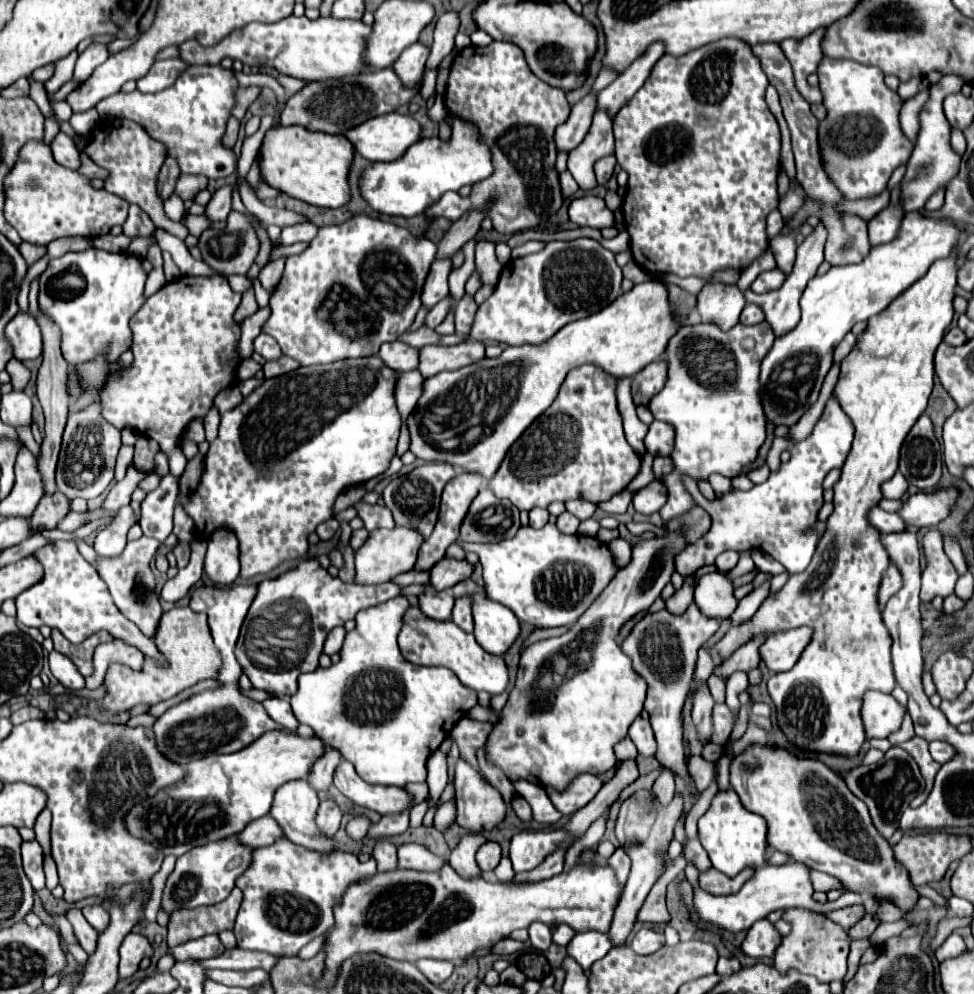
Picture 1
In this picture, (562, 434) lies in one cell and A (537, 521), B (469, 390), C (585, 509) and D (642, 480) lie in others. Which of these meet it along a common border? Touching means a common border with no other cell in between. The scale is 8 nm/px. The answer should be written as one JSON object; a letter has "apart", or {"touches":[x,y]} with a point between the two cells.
{"A":{"touches":[537,507]},"B":{"touches":[550,405]},"C":{"touches":[582,499]},"D":{"touches":[638,470]}}

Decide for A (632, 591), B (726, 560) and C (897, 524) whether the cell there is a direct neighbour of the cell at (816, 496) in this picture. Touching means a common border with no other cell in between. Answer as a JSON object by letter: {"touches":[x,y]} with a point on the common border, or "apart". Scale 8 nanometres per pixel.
{"A":{"touches":[677,555]},"B":{"touches":[725,551]},"C":"apart"}

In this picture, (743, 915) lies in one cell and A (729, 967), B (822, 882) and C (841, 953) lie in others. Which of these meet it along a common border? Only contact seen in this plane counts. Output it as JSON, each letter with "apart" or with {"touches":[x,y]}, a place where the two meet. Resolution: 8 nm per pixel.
{"A":"apart","B":{"touches":[811,881]},"C":{"touches":[804,907]}}

